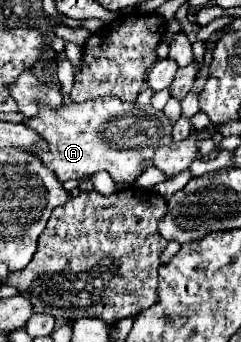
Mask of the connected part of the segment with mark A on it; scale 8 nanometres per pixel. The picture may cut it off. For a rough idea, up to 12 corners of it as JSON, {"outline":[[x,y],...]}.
{"outline":[[102,97],[38,103],[26,125],[58,181],[136,181],[174,123]]}

